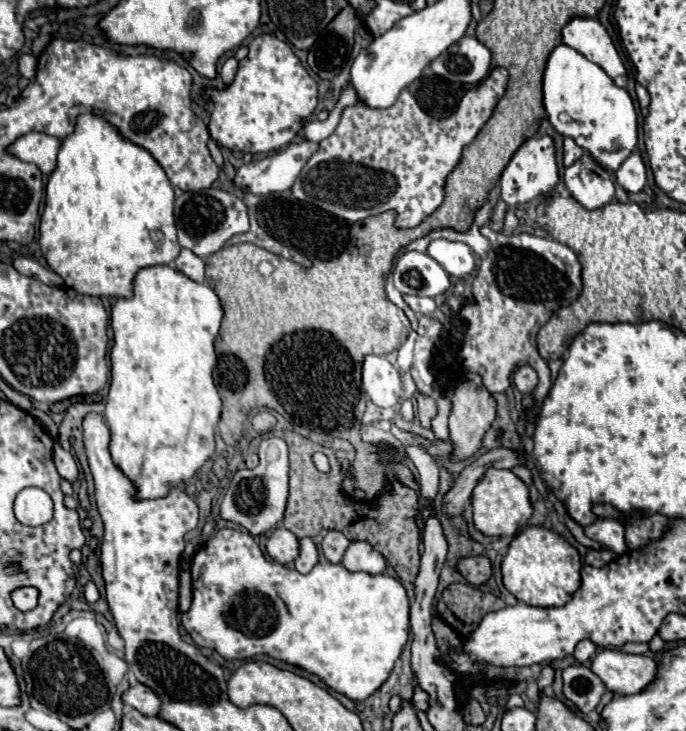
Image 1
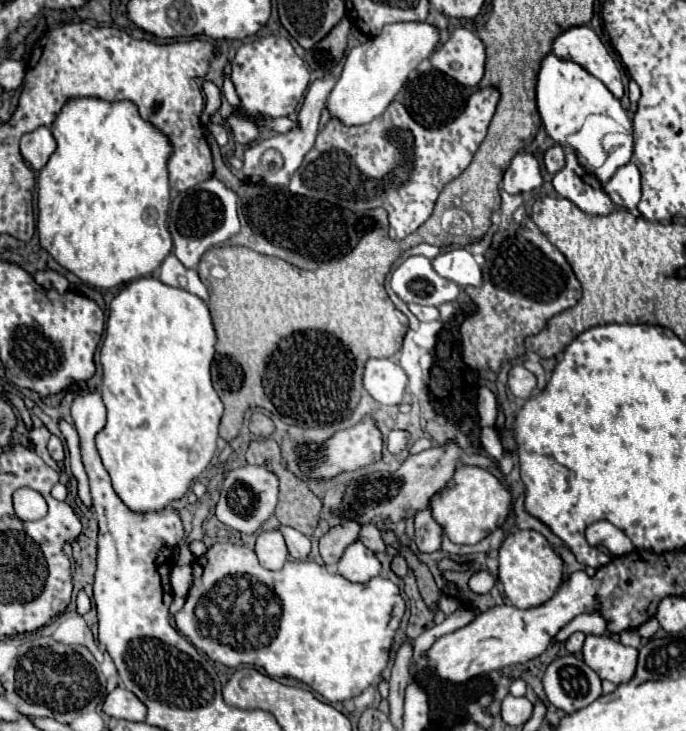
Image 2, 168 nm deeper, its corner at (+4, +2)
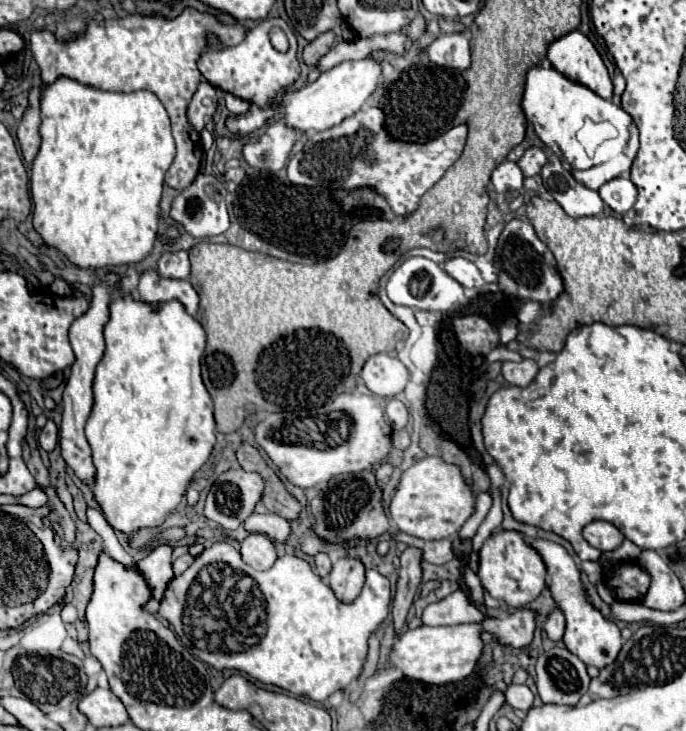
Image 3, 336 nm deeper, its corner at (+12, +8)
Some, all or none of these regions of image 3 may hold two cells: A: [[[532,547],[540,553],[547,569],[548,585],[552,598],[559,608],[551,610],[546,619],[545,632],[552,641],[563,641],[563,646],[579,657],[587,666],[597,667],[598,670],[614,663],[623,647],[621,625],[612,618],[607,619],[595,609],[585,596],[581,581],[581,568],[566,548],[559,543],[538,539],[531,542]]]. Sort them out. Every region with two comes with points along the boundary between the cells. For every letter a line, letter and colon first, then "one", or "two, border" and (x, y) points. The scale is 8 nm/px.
A: two, border (559, 608), (565, 618), (563, 640)

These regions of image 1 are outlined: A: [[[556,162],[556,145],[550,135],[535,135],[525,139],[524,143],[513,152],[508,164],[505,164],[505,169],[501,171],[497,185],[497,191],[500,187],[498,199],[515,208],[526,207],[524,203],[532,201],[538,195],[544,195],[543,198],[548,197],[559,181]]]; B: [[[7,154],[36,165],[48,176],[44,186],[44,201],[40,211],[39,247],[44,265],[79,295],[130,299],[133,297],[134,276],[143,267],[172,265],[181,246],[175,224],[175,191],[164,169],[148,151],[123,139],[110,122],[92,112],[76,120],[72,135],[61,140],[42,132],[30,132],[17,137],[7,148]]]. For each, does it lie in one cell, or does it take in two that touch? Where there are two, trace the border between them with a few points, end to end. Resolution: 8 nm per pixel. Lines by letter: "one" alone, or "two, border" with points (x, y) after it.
A: one
B: two, border (62, 140), (56, 155), (55, 167), (48, 176)

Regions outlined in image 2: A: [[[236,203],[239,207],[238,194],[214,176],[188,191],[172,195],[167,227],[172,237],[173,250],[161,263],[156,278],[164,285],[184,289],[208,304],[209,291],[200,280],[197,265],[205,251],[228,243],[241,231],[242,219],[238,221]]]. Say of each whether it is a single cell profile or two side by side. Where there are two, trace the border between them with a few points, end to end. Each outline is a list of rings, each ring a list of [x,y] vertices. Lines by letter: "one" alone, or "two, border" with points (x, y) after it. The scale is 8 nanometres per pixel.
A: two, border (172, 253), (186, 268), (194, 268), (196, 270)

